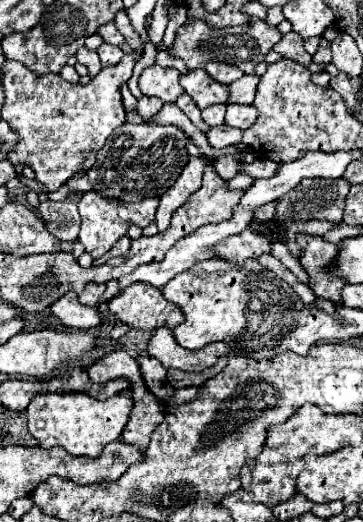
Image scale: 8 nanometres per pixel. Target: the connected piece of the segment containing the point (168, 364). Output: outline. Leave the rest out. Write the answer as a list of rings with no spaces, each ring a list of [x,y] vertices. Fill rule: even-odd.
[[[158,328],[148,342],[148,354],[158,358],[164,368],[178,368],[184,372],[202,372],[218,362],[220,356],[228,354],[228,344],[210,344],[198,352],[188,352],[182,348],[170,328]]]

